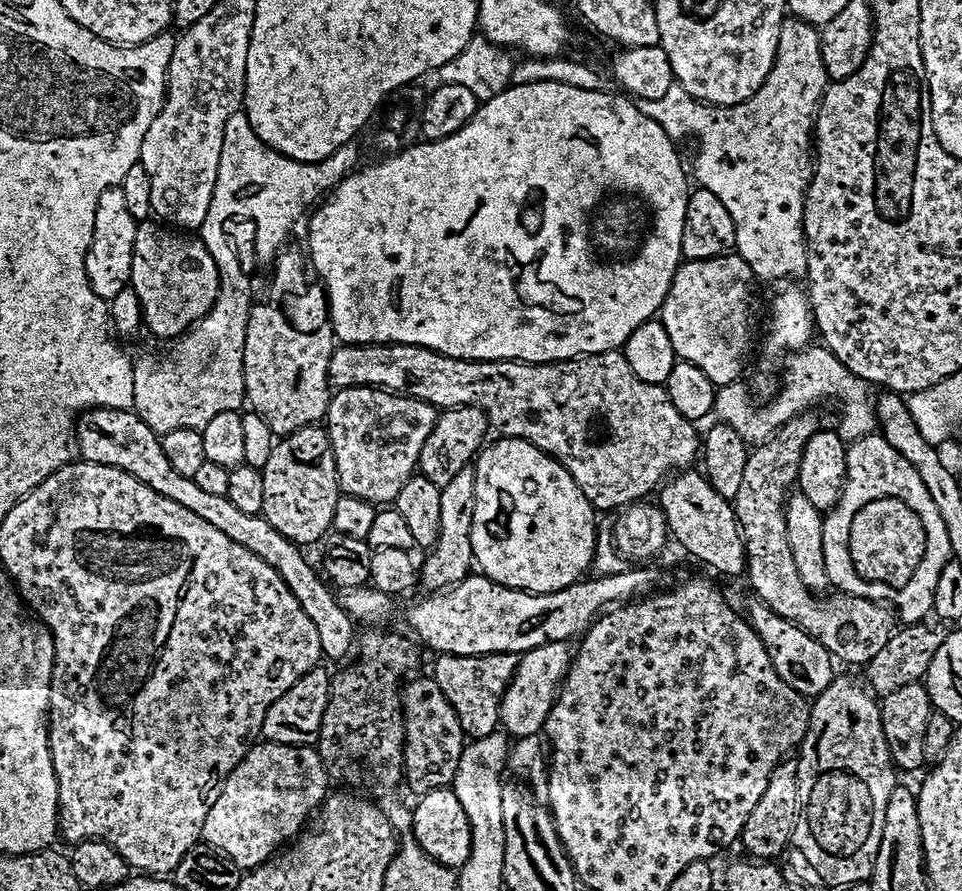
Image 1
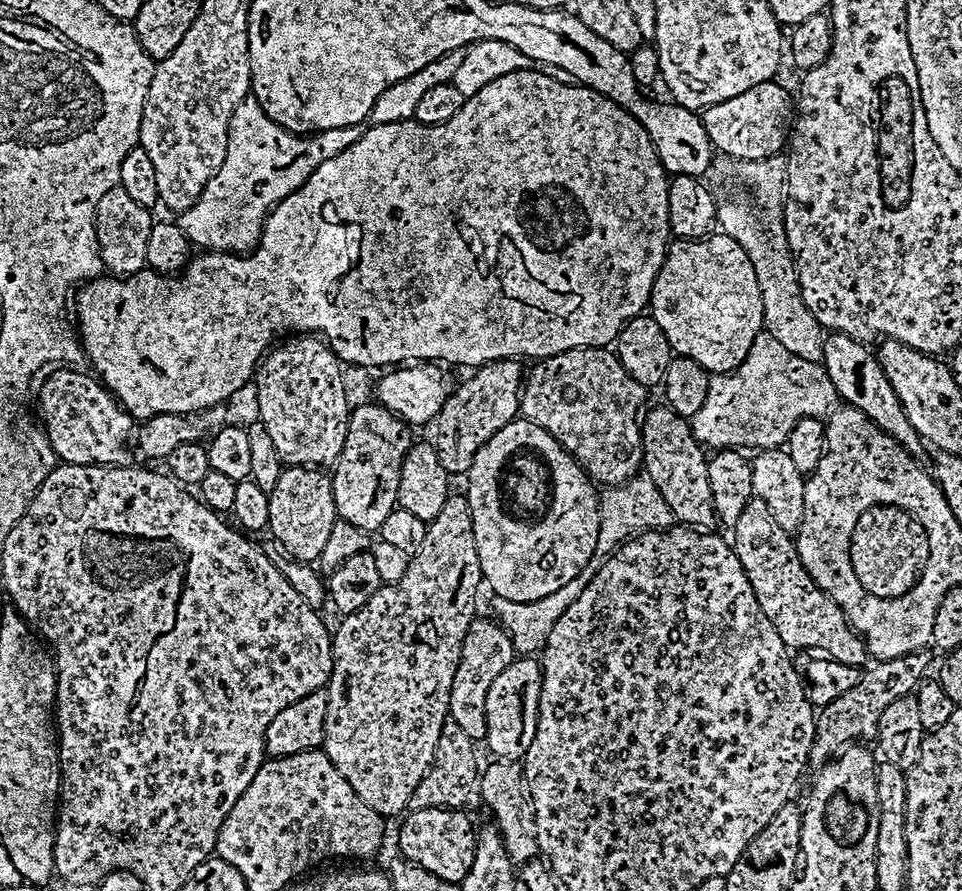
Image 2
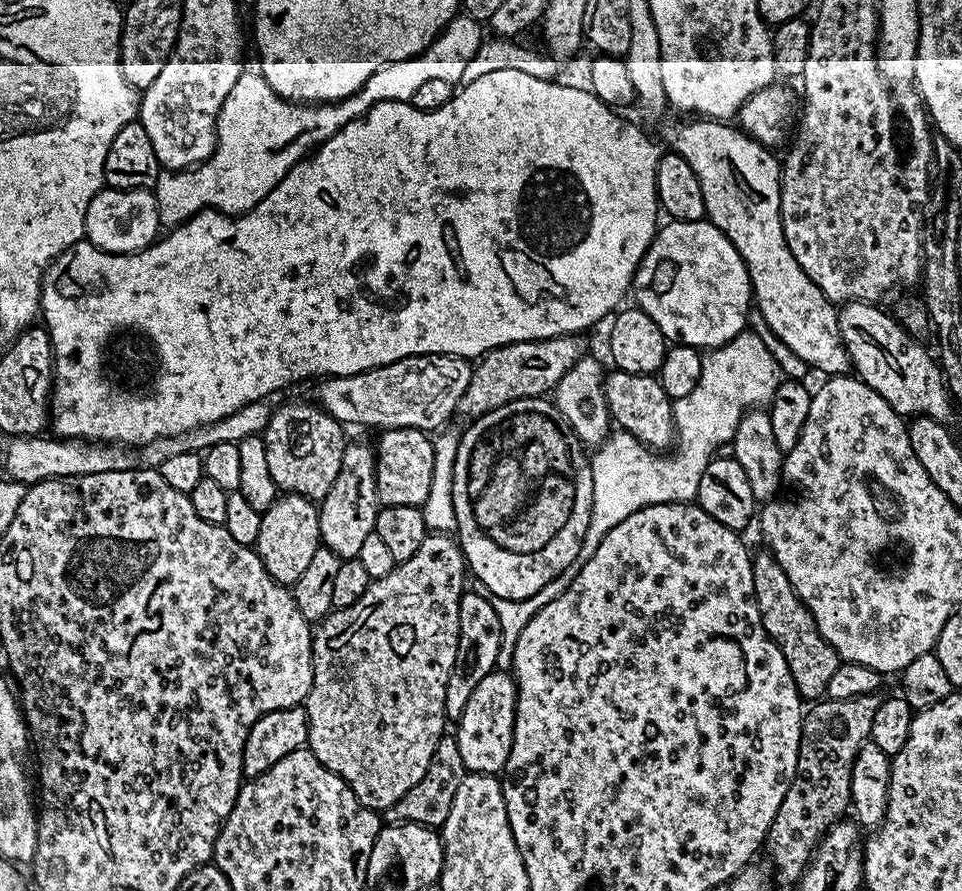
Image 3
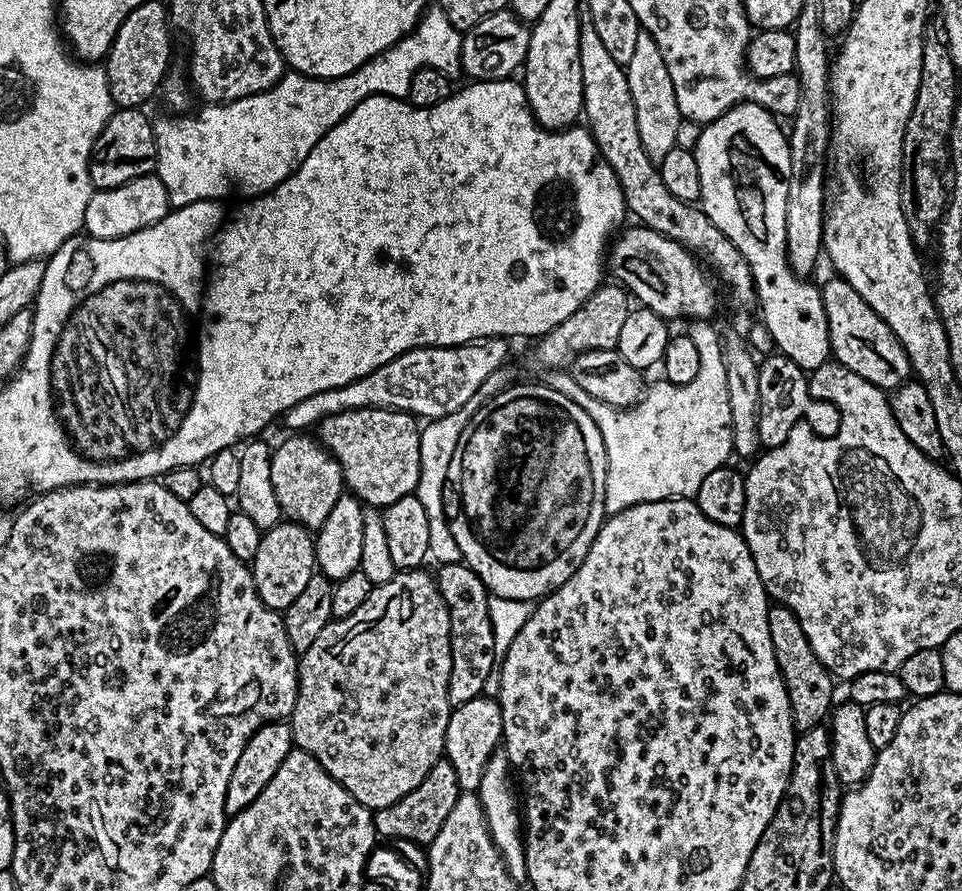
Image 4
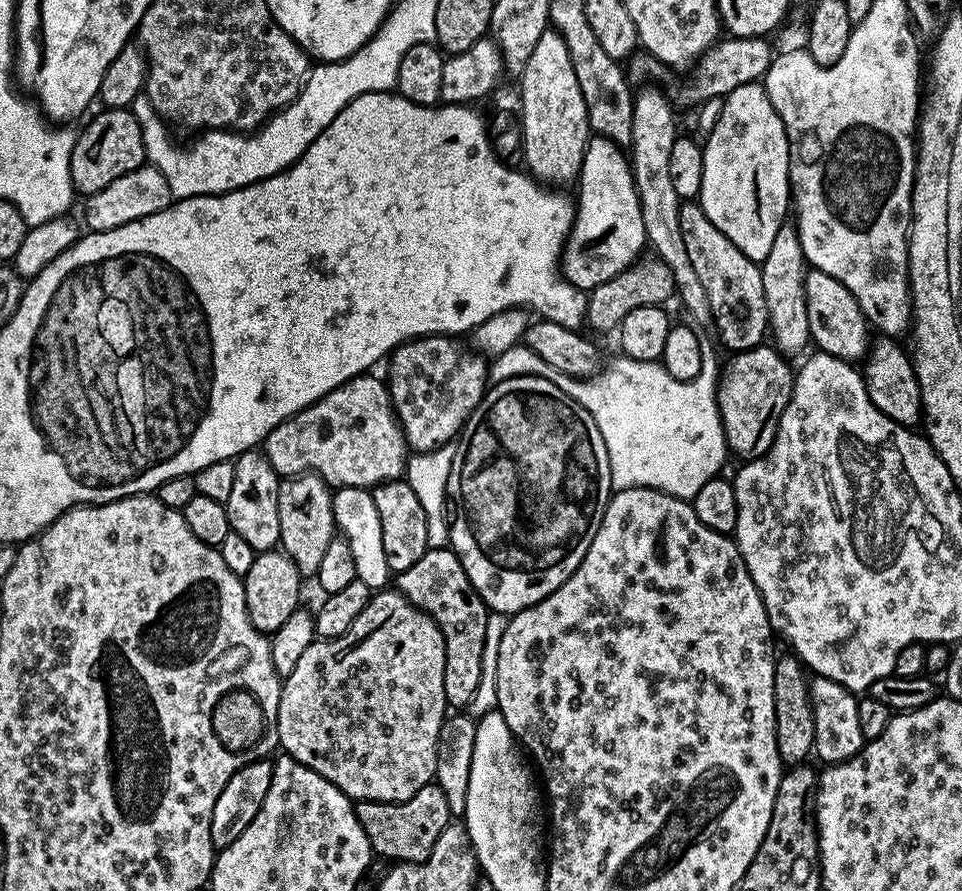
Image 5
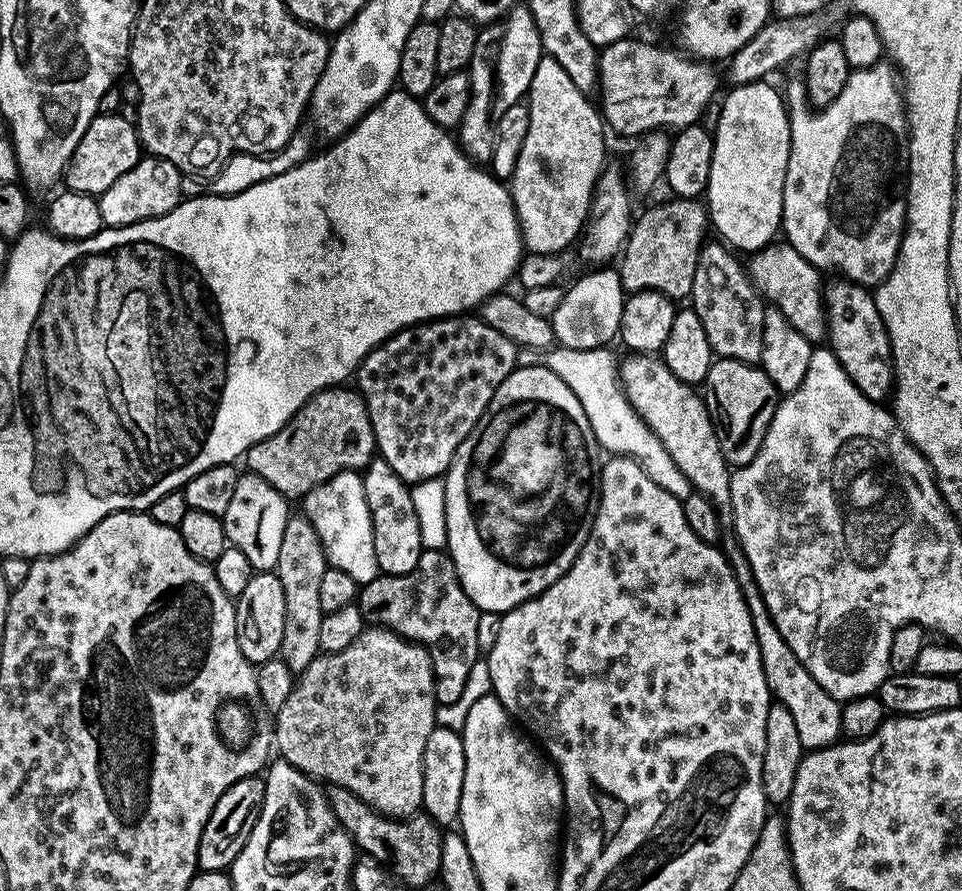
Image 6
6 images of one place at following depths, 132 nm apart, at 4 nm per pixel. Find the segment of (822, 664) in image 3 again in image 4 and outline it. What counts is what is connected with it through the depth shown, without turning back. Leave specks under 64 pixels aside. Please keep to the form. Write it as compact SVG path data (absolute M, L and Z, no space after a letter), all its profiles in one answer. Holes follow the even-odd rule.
M783 606L769 607L768 625L770 626L770 642L774 646L774 658L780 667L780 676L784 679L786 694L790 698L795 731L802 733L811 728L821 727L829 719L834 707L832 673L826 666L822 666L818 654L814 654L806 634L802 634L802 626L798 618L790 609Z

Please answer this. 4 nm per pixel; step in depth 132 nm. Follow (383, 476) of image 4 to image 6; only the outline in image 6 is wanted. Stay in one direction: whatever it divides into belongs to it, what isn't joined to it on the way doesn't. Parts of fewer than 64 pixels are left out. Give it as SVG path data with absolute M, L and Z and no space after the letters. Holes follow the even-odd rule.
M337 386L315 392L282 430L250 446L246 453L246 468L258 478L266 478L285 500L295 502L340 472L367 468L376 455L376 439L366 402L355 387Z

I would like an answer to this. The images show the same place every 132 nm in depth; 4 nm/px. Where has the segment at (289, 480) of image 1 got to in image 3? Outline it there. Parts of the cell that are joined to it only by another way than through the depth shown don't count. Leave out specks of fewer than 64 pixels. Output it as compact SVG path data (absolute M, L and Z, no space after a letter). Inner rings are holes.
M294 492L277 495L276 501L262 513L262 530L258 530L255 550L262 566L276 581L291 586L306 574L314 550L322 547L320 539L320 509L313 501Z

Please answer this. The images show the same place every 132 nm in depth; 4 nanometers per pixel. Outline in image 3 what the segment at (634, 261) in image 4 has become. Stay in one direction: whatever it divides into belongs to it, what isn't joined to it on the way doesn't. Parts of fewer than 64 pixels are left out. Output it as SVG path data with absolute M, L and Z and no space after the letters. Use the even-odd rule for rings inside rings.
M674 220L661 223L652 237L646 254L636 268L636 277L632 279L631 291L636 292L635 303L654 321L658 330L662 330L665 341L673 345L685 344L697 350L721 348L738 333L745 331L750 312L750 281L748 268L738 250L714 226L711 220Z

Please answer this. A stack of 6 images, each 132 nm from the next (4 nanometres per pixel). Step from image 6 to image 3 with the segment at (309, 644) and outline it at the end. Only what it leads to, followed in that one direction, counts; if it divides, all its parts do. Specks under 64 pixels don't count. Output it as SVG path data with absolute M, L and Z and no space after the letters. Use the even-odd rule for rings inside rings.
M315 403L284 404L273 411L267 428L262 435L266 446L266 463L270 465L270 478L274 478L277 489L281 493L294 492L313 502L326 498L330 486L338 478L338 470L342 470L342 454L346 443L345 425L339 424L333 416Z

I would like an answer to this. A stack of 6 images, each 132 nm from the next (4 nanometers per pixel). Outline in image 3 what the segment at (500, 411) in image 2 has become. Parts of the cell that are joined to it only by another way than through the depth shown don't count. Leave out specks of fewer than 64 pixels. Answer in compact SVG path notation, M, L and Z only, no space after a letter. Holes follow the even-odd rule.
M584 334L551 336L545 340L504 344L485 352L473 367L470 386L466 386L466 394L462 394L460 399L459 415L475 418L490 410L498 410L498 406L506 406L506 402L551 393L562 374L566 374L566 370L570 370L570 366L574 366L574 362L581 360L589 351L588 338Z

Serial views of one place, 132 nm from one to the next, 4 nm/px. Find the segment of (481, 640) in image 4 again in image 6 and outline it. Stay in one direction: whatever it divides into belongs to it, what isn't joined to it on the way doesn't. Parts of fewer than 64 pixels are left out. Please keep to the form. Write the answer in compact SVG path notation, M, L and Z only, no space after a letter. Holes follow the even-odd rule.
M421 551L418 566L414 566L410 574L377 575L359 589L358 603L369 625L389 628L404 639L427 648L436 679L437 705L455 703L461 698L471 667L481 655L482 613L466 594L447 551Z

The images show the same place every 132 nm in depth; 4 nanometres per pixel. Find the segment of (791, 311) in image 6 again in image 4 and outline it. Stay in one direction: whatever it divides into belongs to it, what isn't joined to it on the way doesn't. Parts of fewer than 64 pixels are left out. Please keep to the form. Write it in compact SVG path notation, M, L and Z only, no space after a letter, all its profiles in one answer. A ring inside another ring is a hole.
M833 278L822 284L822 295L835 363L854 370L858 378L866 378L866 382L885 390L895 390L905 383L910 376L906 350L902 350L898 338L894 338L890 326L870 310L862 294L858 294L850 282Z

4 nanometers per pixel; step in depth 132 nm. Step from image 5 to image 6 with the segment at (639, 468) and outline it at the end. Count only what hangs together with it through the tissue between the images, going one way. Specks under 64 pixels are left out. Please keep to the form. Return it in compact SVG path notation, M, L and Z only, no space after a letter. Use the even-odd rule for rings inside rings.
M553 346L545 348L540 355L532 356L535 348L528 348L528 360L544 360L541 367L558 374L570 390L574 390L574 398L582 402L582 410L586 410L586 418L590 418L590 430L594 430L594 438L600 443L601 449L605 453L613 456L629 456L631 460L636 460L650 474L654 482L662 490L674 494L674 498L684 501L693 492L692 483L682 474L682 470L674 464L674 458L666 454L662 442L642 422L642 418L630 406L623 388L620 386L618 375L618 356L608 352L607 347L591 348L582 350L581 348L566 348L563 346Z

